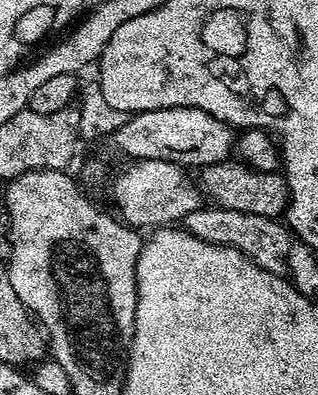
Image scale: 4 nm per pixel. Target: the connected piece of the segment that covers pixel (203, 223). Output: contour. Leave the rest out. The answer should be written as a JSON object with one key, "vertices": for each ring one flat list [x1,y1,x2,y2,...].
{"vertices":[[202,206,185,216,183,227,186,232,195,234,205,242,222,244,244,252,260,268,271,270,271,274,285,276,289,271,287,254,291,243,291,233,280,219,259,214,243,214,239,210,227,210,216,206]]}

